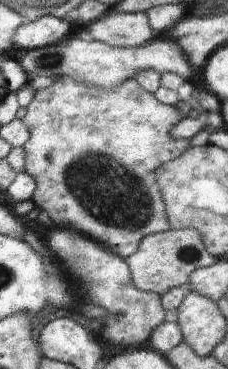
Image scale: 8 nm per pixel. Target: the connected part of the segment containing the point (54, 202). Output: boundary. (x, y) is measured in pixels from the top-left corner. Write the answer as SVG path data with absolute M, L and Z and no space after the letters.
M58 77L55 84L51 84L49 88L43 88L35 91L33 96L33 102L26 106L27 113L23 116L22 120L29 130L29 140L24 144L26 160L24 171L35 180L35 192L33 196L34 204L45 210L49 218L54 223L54 227L59 229L70 228L71 230L77 230L79 234L98 240L99 244L105 246L105 248L111 249L111 252L115 252L123 258L134 255L138 251L140 244L147 235L155 234L156 232L163 232L171 229L169 218L166 216L166 204L162 198L162 192L157 180L157 170L165 162L169 163L170 160L177 159L183 152L187 151L191 147L191 139L179 138L179 140L173 140L169 136L169 130L181 120L183 114L179 112L177 108L173 106L167 106L167 104L161 104L154 93L147 92L146 89L138 83L135 78L126 80L125 83L119 84L117 88L111 88L111 90L103 90L103 88L91 88L91 84L79 84L79 80L73 80L67 77Z

